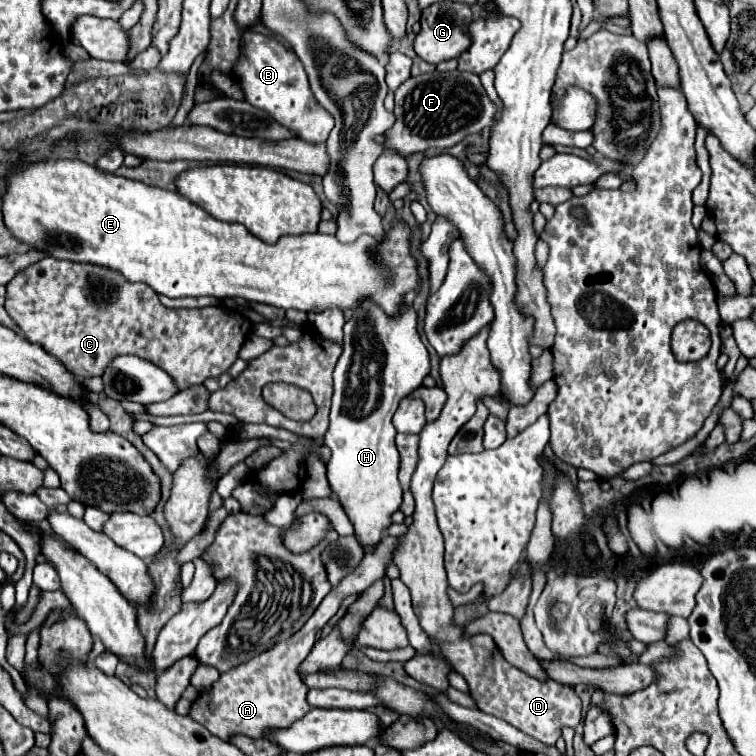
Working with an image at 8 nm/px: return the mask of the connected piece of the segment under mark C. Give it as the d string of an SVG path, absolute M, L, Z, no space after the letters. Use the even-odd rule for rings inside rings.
M44 258L32 264L32 268L20 272L12 282L8 282L4 308L30 342L40 344L48 354L56 356L68 370L80 376L80 380L102 376L104 368L116 356L134 354L166 370L180 386L180 390L202 384L206 378L224 374L236 362L238 352L246 340L246 332L250 336L254 330L254 324L246 316L242 322L242 314L238 310L226 310L224 306L170 310L160 302L152 288L146 284L132 284L124 280L120 272L112 272L96 264L76 264L70 260L52 258Z

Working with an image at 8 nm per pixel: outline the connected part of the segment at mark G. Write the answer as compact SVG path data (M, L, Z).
M436 2L436 4L424 8L422 16L420 16L422 28L414 40L416 54L430 64L440 64L444 60L458 58L460 52L464 52L464 48L468 48L468 44L472 42L472 40L468 40L468 24L472 20L474 20L474 14L472 14L472 6L468 6L468 4Z

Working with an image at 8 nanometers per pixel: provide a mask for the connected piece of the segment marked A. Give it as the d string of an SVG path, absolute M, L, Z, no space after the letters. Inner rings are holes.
M384 536L372 552L364 554L364 560L360 560L356 570L352 570L348 576L344 576L344 580L340 580L340 584L332 586L328 596L320 602L320 606L316 608L316 612L312 614L312 618L304 624L304 628L300 632L296 632L288 640L276 644L262 656L250 660L248 664L240 664L234 670L222 674L218 678L218 682L214 684L214 688L210 692L204 692L192 704L190 716L196 722L200 722L202 726L206 726L212 734L220 736L222 740L230 740L232 736L238 736L238 734L244 734L250 738L264 738L266 730L290 728L296 720L300 720L310 710L310 706L306 702L308 686L300 680L300 676L296 672L298 664L312 650L312 644L316 642L316 634L338 612L340 600L344 600L344 596L362 592L374 580L378 580L386 574L386 566L392 562L392 552L396 550L396 544L400 544L398 538Z

